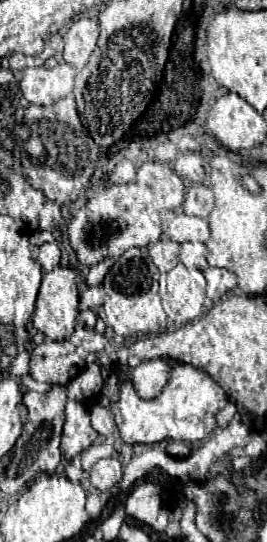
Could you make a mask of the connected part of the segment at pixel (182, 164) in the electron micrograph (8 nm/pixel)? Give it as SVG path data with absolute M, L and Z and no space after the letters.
M182 153L176 159L176 171L180 177L186 177L192 183L202 183L204 181L204 161L198 153Z

